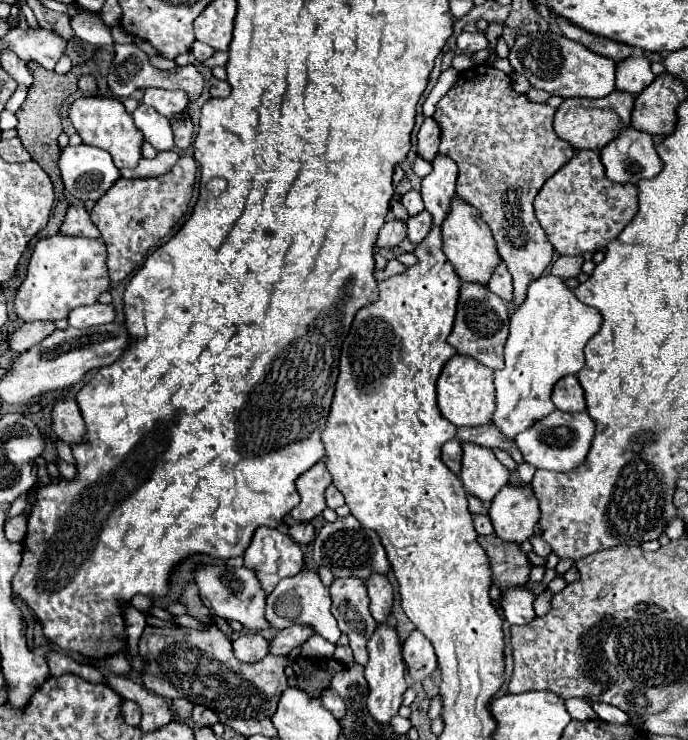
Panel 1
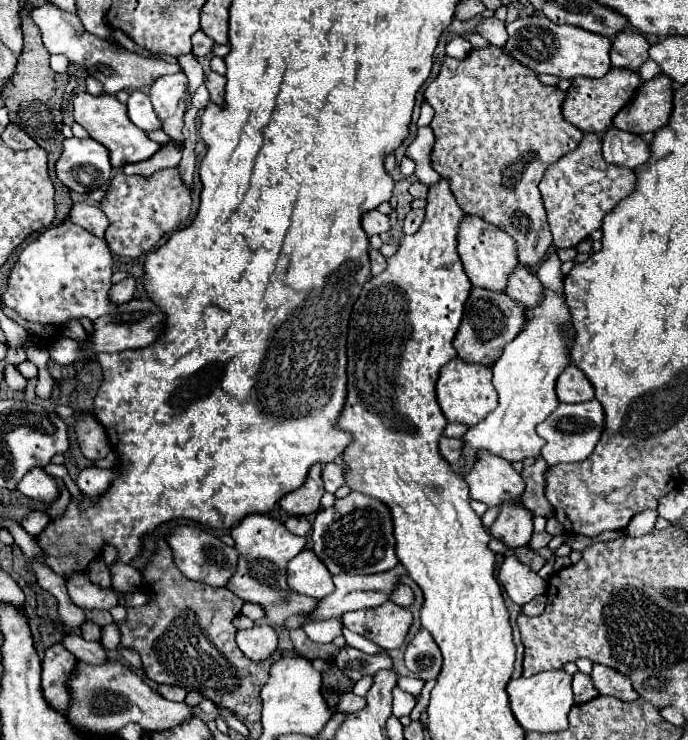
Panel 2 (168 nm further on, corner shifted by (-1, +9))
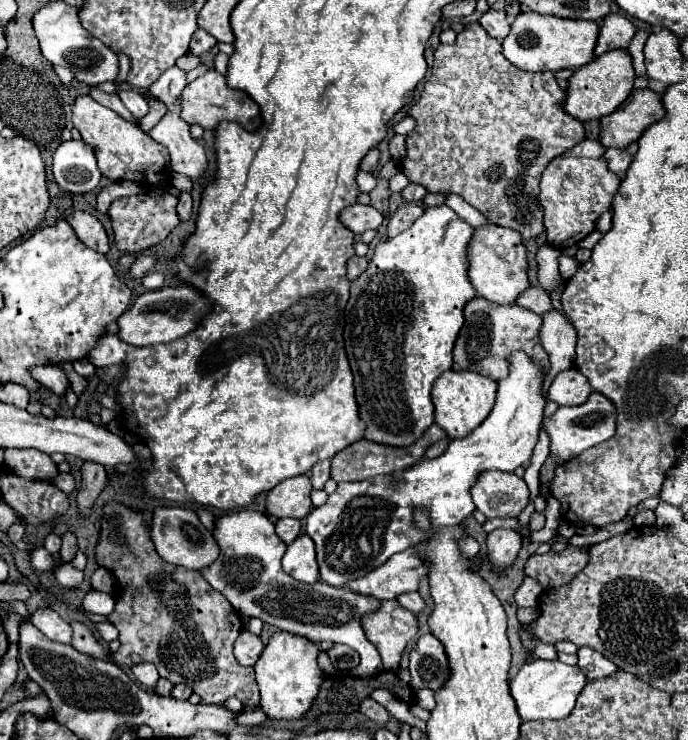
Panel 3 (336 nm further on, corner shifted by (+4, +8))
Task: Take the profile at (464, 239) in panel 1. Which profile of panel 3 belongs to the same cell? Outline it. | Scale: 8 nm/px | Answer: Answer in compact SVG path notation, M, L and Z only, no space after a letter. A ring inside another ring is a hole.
M483 226L477 228L469 244L469 280L477 290L477 296L483 296L495 304L513 306L523 290L529 286L527 276L527 254L523 238L517 230L503 226Z

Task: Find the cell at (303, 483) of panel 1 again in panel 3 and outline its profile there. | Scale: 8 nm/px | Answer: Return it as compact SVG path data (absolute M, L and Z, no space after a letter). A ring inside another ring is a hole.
M307 474L287 478L283 484L277 484L273 490L267 492L265 498L267 514L275 518L287 518L287 516L297 520L305 518L313 508L309 498L311 490L313 488Z

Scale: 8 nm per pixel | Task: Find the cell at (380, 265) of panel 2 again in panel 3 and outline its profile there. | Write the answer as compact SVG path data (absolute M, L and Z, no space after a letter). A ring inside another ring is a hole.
M359 256L349 258L349 262L347 262L347 268L349 268L347 270L347 278L355 280L359 274L363 274L367 270L367 266L369 266L369 262L365 258L359 258Z

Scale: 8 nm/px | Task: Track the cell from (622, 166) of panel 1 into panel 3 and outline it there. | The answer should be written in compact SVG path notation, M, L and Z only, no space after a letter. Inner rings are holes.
M607 148L605 160L607 160L607 168L617 176L623 176L631 164L631 156L627 154L627 150L617 150L617 148Z

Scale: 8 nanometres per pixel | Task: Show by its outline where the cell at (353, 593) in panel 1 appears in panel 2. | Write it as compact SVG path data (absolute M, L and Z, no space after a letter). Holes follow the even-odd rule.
M392 601L378 605L376 609L348 611L342 615L342 625L354 633L364 635L378 647L390 651L398 649L406 639L406 633L412 623L412 613L398 607Z

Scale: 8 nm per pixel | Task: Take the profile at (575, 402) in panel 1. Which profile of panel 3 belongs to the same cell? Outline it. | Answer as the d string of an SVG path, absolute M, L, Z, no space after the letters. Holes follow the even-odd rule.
M571 368L555 376L549 388L549 398L555 400L559 406L579 406L589 398L591 392L593 390L587 378L577 368Z

